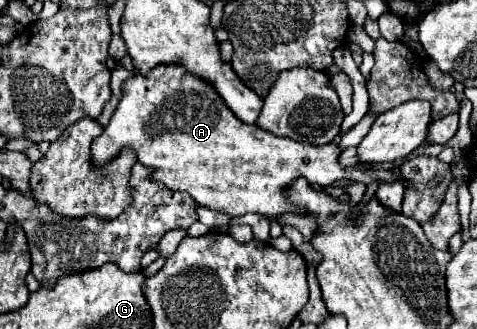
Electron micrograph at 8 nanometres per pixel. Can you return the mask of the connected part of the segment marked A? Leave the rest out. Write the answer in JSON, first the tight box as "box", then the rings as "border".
{"box":[91,64,399,218],"border":[[[173,64],[157,66],[149,76],[139,76],[133,74],[121,84],[121,98],[119,104],[105,126],[103,134],[97,136],[91,144],[91,162],[97,168],[103,168],[113,160],[123,148],[131,148],[137,154],[137,160],[143,166],[149,166],[153,170],[151,180],[163,182],[167,188],[187,192],[195,198],[197,204],[201,206],[211,206],[219,212],[225,212],[229,216],[243,216],[247,212],[255,212],[267,218],[281,216],[285,212],[301,212],[297,210],[281,190],[293,182],[295,178],[303,176],[309,180],[309,184],[319,184],[319,188],[333,186],[335,180],[351,180],[351,182],[393,182],[399,180],[395,178],[389,170],[379,170],[379,172],[361,172],[361,164],[345,168],[339,164],[339,148],[335,144],[325,144],[325,146],[311,146],[311,144],[301,144],[289,138],[279,138],[273,136],[271,132],[259,128],[259,126],[249,126],[243,124],[229,112],[225,102],[217,98],[213,88],[205,84],[203,80],[197,80],[197,76],[189,76],[183,68],[177,68]]]}

